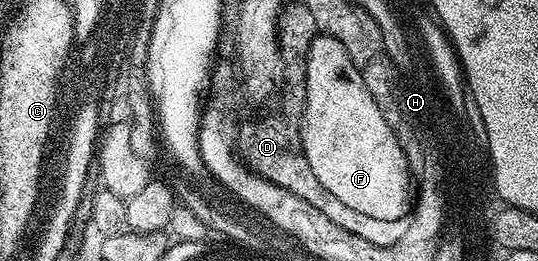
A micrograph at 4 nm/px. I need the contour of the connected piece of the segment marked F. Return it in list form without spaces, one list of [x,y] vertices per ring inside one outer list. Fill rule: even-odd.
[[[318,33],[311,41],[309,52],[305,58],[305,112],[299,119],[301,151],[307,157],[307,165],[311,165],[311,173],[333,197],[350,209],[357,209],[378,220],[393,221],[395,218],[408,216],[411,211],[411,176],[408,161],[403,149],[396,139],[391,125],[384,120],[380,106],[372,99],[364,84],[359,69],[352,64],[351,57],[343,44],[335,37]]]

